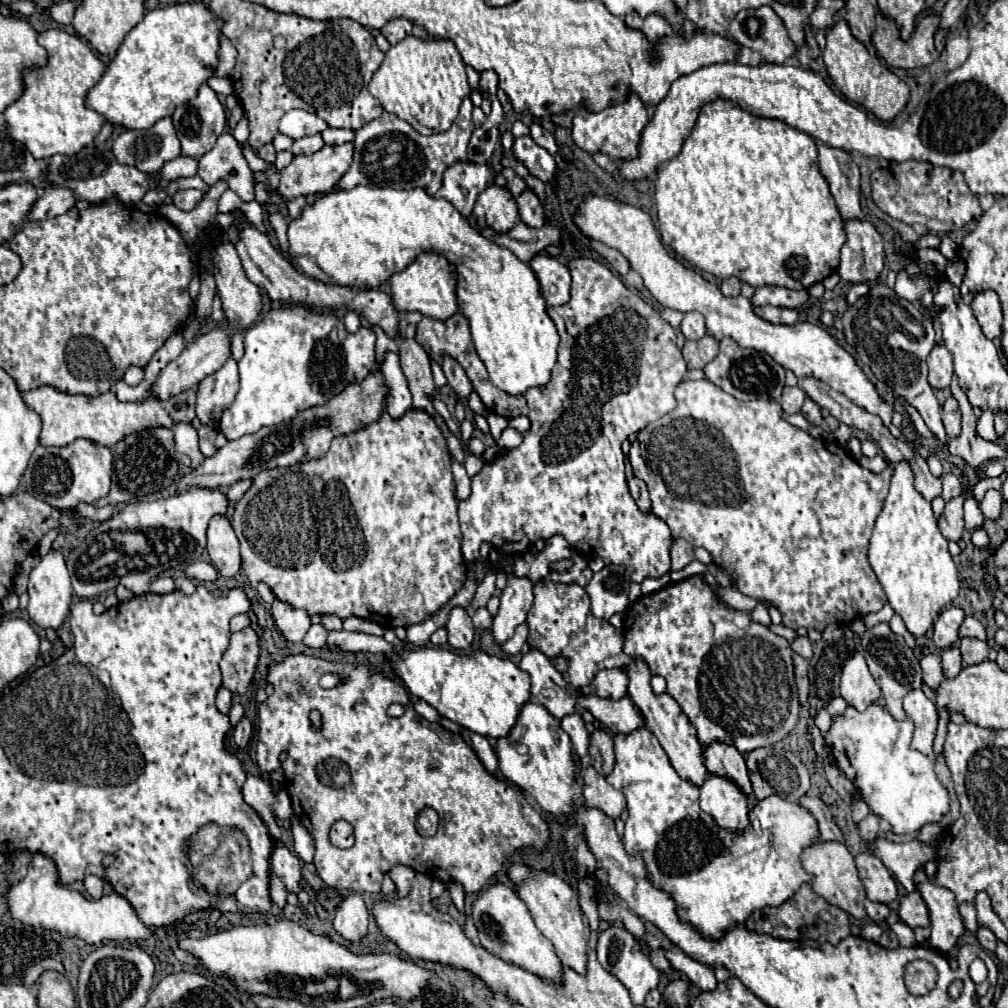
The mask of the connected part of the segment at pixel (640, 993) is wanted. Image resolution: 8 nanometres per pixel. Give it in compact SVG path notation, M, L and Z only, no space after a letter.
M607 927L605 931L601 931L597 941L597 959L611 975L615 975L627 987L635 1005L643 1005L645 995L659 985L661 973L653 967L649 955L643 953L639 939L625 927Z

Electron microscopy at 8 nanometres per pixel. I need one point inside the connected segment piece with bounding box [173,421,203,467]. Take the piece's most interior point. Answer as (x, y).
(185, 436)

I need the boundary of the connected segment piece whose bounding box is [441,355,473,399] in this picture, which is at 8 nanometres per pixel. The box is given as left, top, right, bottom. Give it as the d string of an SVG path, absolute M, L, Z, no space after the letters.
M445 355L445 357L441 359L441 369L443 369L443 373L445 373L447 383L451 385L451 389L453 389L461 399L467 399L467 395L471 393L473 387L469 377L467 377L465 371L463 371L463 367L461 367L453 357Z

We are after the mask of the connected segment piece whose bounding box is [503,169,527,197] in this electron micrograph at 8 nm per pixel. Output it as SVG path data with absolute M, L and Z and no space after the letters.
M503 169L503 175L505 175L507 183L509 183L509 191L511 191L515 197L519 197L519 195L527 189L527 183L525 183L513 169Z

